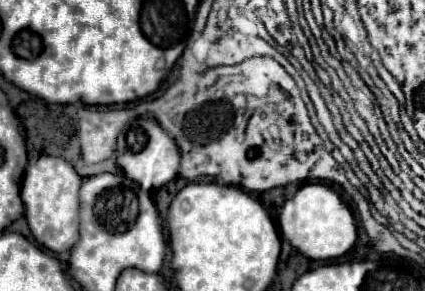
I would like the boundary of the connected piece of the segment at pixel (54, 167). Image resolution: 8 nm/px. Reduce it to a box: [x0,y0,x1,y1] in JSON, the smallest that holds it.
[21,155,81,253]

